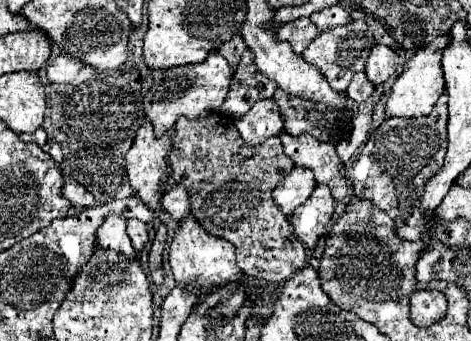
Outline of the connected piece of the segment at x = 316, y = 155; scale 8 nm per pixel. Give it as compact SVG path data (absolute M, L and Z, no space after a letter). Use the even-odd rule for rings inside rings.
M282 131L280 139L284 153L294 161L294 165L310 169L316 177L316 185L326 185L332 191L334 201L342 203L346 197L346 179L344 165L336 155L336 147L316 141L312 135L292 137Z

